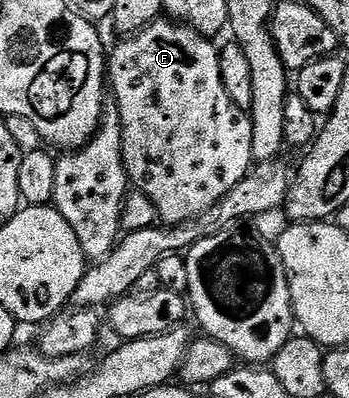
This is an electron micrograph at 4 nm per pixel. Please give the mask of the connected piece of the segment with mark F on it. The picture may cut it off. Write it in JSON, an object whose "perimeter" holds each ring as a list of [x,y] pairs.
{"perimeter":[[[162,17],[157,22],[152,23],[149,27],[144,27],[142,31],[137,32],[120,40],[122,43],[117,48],[110,50],[107,55],[107,83],[111,88],[111,99],[117,102],[115,113],[121,119],[121,136],[123,137],[123,159],[125,161],[125,172],[129,174],[130,184],[136,190],[141,191],[147,197],[151,197],[151,205],[155,205],[157,218],[165,225],[178,225],[180,223],[190,223],[193,219],[206,215],[214,205],[221,201],[221,198],[239,181],[243,181],[246,175],[250,174],[254,166],[253,157],[253,121],[246,112],[241,111],[227,97],[227,89],[223,89],[223,77],[219,61],[221,52],[218,44],[212,38],[200,35],[194,27],[178,25],[168,18]]]}

